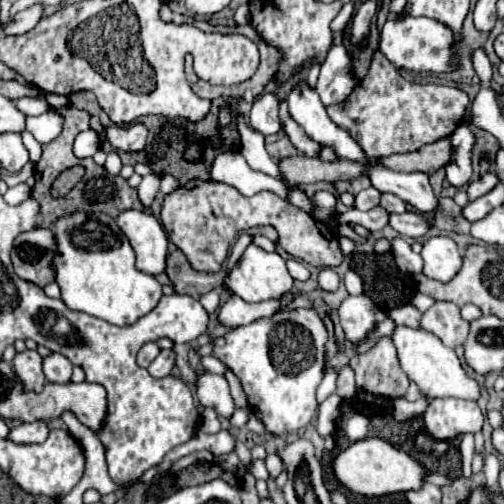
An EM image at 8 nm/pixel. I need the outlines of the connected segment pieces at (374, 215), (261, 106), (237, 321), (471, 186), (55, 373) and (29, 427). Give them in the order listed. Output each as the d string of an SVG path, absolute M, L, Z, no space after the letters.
M380 205L370 209L370 211L358 211L356 207L334 215L334 221L337 226L342 224L363 225L371 233L382 229L388 223L388 211L384 211Z
M264 93L254 101L254 107L250 111L250 127L262 135L274 135L280 131L276 93Z
M288 293L286 297L282 297L282 301L262 301L258 305L250 305L246 301L242 301L238 295L230 295L230 299L220 307L218 311L218 319L222 325L228 327L240 327L240 325L248 325L256 319L262 317L272 317L284 303L288 303L294 295Z
M486 173L486 175L482 175L478 181L468 183L468 187L466 187L468 201L474 201L474 199L486 195L490 189L494 189L496 183L498 183L498 175L496 175L496 173Z
M50 353L44 357L44 375L52 383L68 383L72 375L72 363L60 353Z
M34 421L34 423L22 423L10 431L10 437L14 443L44 443L48 439L48 425L46 421Z

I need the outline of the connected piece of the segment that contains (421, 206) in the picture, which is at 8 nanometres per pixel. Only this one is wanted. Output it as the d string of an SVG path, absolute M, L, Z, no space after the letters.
M370 167L366 175L370 177L372 187L376 187L380 193L398 195L418 213L432 213L438 209L438 199L430 187L426 173L396 173L382 167Z

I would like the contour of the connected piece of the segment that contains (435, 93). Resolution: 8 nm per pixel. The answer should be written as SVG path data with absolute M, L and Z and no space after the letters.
M378 51L368 75L338 105L326 107L328 117L362 147L366 157L386 157L392 153L416 151L422 145L448 137L462 121L468 97L458 87L418 85L406 81L394 65Z

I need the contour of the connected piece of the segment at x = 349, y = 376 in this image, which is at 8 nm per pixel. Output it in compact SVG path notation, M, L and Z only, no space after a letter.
M348 365L340 369L336 393L338 393L342 399L352 399L352 397L358 393L356 387L354 387L354 373L352 373L352 369L350 369Z

